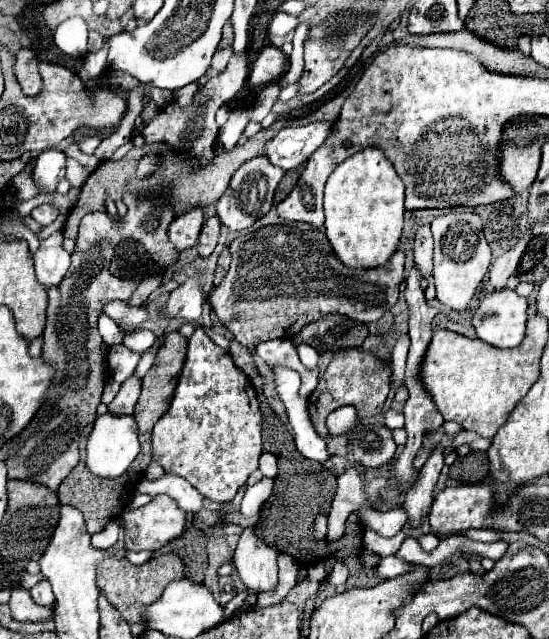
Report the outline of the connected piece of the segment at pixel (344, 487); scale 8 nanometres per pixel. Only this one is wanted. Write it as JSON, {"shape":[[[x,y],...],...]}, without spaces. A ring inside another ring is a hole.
{"shape":[[[347,469],[337,477],[337,493],[333,499],[333,507],[329,513],[329,539],[339,539],[341,533],[345,531],[345,521],[347,517],[357,511],[361,505],[371,505],[377,507],[373,499],[365,499],[361,479],[355,469]]]}

